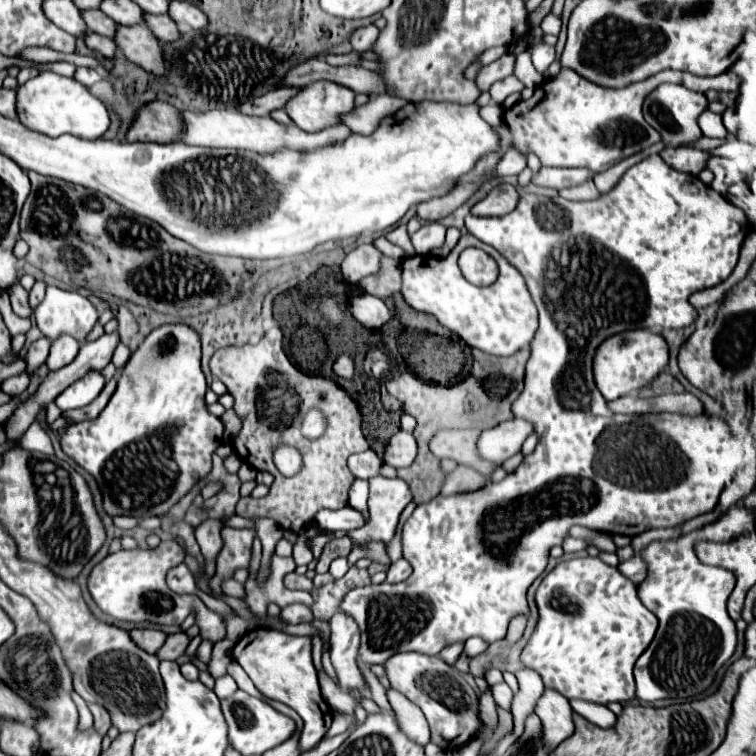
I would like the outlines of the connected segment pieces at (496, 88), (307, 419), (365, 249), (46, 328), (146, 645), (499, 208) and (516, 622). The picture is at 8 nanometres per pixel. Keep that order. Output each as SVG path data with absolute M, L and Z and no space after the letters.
M512 75L500 80L500 82L494 82L492 88L490 88L490 94L498 104L502 104L506 96L510 96L512 92L520 92L522 88L524 88L524 84L520 84L517 78Z
M310 408L306 412L306 416L304 416L304 420L302 420L302 426L300 426L302 434L306 438L316 440L316 438L320 438L324 434L324 428L326 428L326 416L322 414L322 410Z
M362 244L352 250L341 263L343 278L361 278L380 272L382 252L374 244Z
M48 286L46 298L34 310L34 318L46 338L54 340L68 332L78 342L84 342L98 320L98 312L86 296Z
M132 630L130 636L136 640L136 644L146 650L148 654L158 654L158 650L164 646L168 634L164 634L162 630Z
M512 184L496 186L488 192L486 198L472 206L472 214L476 216L504 216L516 208L520 200L518 190Z
M516 616L516 618L510 622L510 634L508 634L508 638L506 638L506 640L516 642L516 640L522 636L524 626L526 626L526 618L524 618L524 616Z

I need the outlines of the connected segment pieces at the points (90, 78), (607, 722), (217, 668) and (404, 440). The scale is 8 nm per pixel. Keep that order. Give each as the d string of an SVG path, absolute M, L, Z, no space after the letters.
M76 68L74 78L76 78L78 82L82 82L84 86L92 86L94 82L100 80L100 74L98 74L96 70L92 70L92 68Z
M570 700L570 706L574 708L574 712L578 712L580 716L584 716L588 722L592 722L596 726L608 728L608 726L614 726L614 722L616 722L616 714L602 704L594 704L594 702L586 702L586 700Z
M222 638L222 640L218 640L214 644L214 652L212 652L212 658L210 658L210 664L208 664L210 666L210 674L214 678L220 678L220 676L226 674L228 664L234 660L232 658L234 646L236 646L236 642L232 642L228 638Z
M400 430L398 434L394 434L386 446L386 454L384 454L384 462L394 466L394 468L406 468L414 462L418 452L416 446L416 438L404 430Z

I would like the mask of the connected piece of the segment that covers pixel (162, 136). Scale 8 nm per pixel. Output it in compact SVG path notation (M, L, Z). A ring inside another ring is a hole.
M150 102L140 110L132 130L128 130L128 140L134 142L182 142L184 136L184 120L178 108L172 108L166 102Z

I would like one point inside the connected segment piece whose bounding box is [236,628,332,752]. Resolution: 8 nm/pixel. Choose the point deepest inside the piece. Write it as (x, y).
(280, 665)

